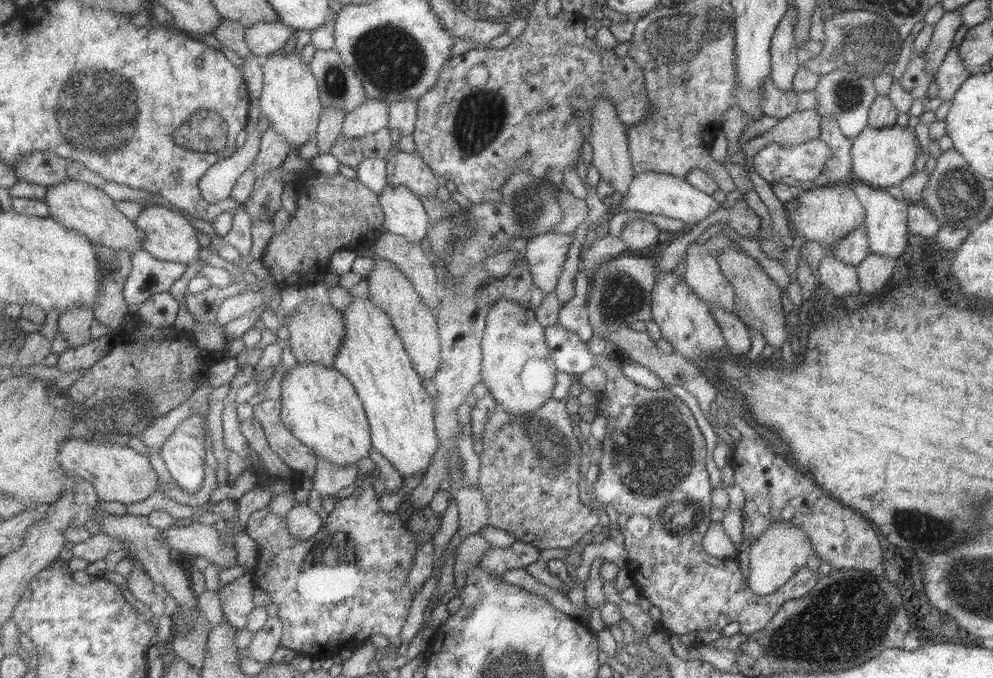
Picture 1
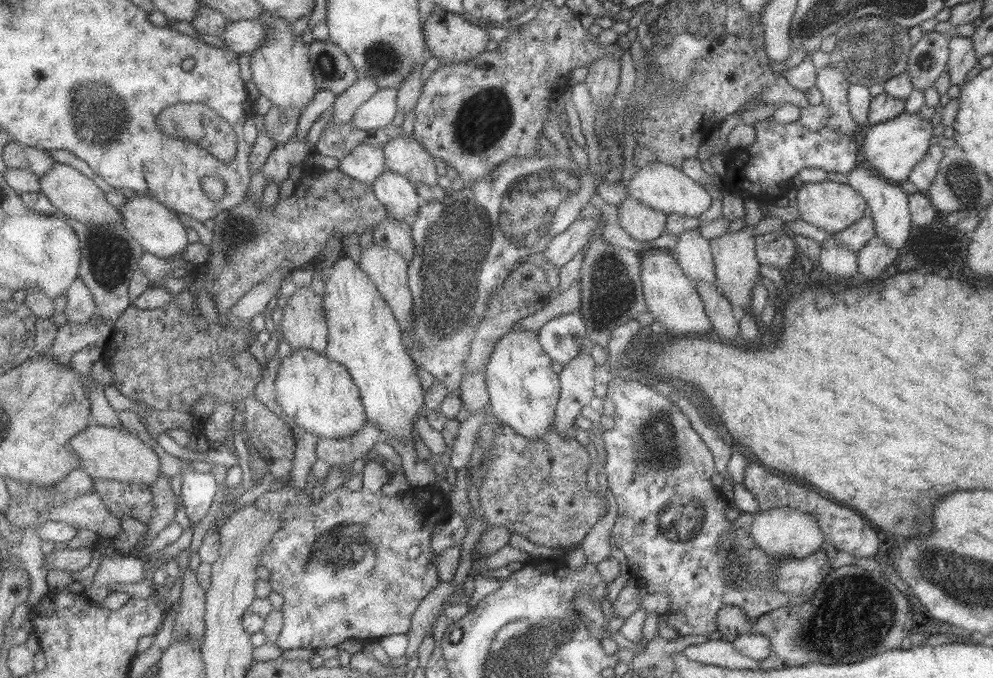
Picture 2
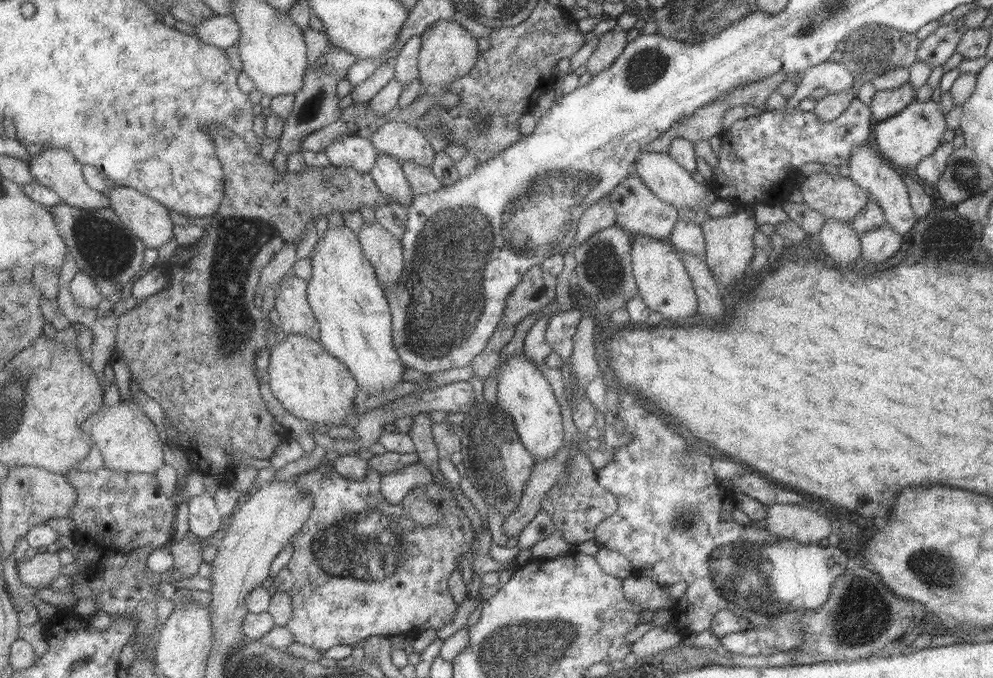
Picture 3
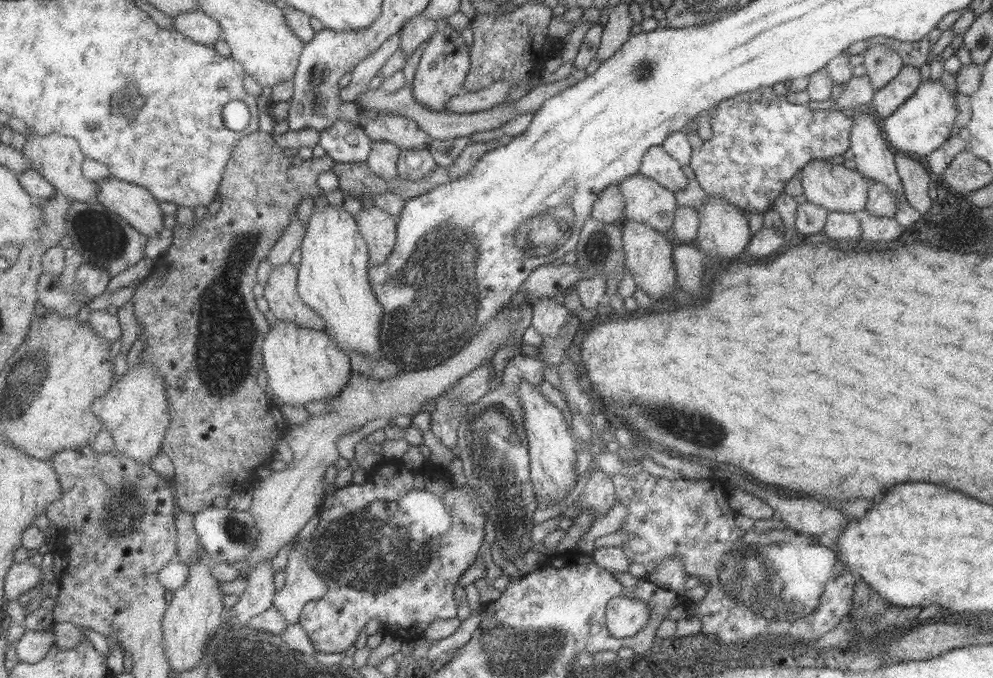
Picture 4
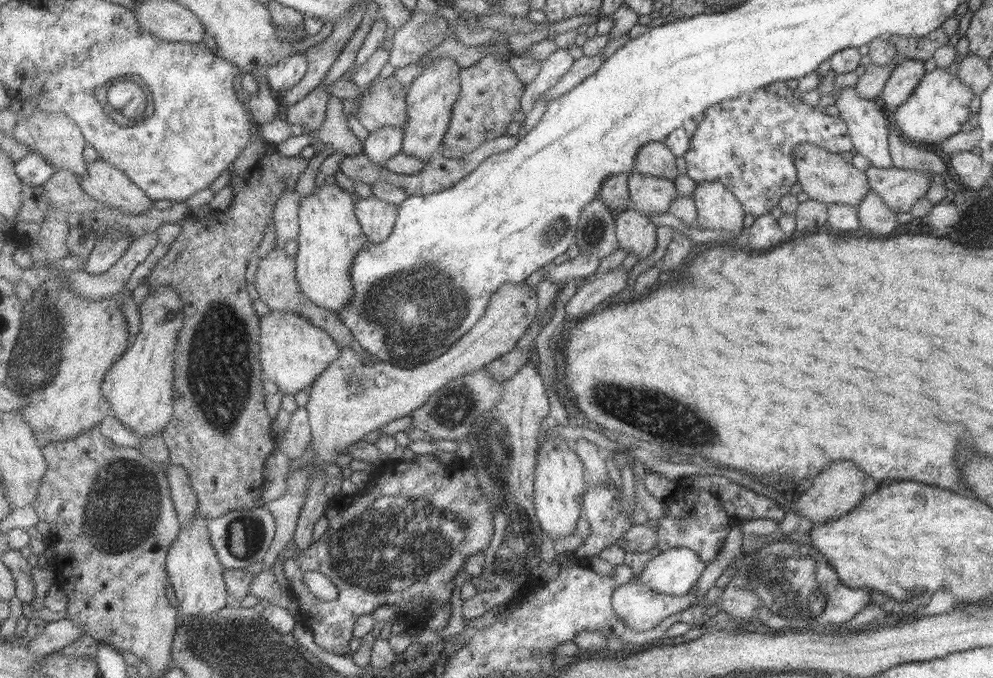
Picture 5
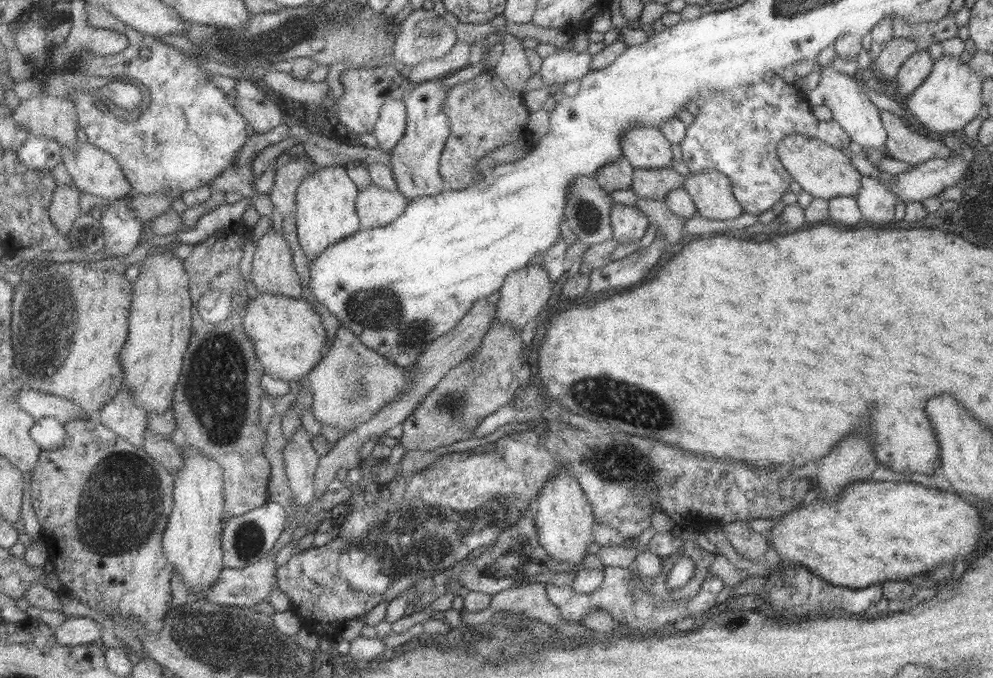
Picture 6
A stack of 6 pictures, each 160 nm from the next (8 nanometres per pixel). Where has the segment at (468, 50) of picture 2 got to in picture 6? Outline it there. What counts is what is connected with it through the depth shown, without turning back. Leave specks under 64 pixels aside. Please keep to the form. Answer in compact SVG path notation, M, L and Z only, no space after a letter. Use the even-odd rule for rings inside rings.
M442 77L419 83L407 98L408 127L402 139L392 150L391 165L401 191L410 201L420 196L433 196L445 189L438 168L442 150L450 136L450 121L442 111L443 99L447 97L447 88L440 83Z

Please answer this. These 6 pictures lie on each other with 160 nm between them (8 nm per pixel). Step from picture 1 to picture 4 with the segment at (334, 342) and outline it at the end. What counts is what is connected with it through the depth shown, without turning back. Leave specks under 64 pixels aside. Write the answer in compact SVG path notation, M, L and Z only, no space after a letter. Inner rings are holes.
M293 264L274 267L264 286L264 298L277 319L323 330L327 328L328 322L302 299L298 291L299 275L300 267Z

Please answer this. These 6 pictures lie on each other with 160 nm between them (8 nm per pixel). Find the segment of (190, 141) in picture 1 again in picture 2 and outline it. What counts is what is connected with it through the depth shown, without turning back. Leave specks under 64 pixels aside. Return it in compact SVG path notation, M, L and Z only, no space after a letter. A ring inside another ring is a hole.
M175 104L167 108L167 112L163 112L163 116L159 118L159 126L165 132L171 132L171 136L189 138L189 140L195 140L197 144L203 144L203 148L225 163L238 158L238 134L235 128L224 116L212 110L208 105Z

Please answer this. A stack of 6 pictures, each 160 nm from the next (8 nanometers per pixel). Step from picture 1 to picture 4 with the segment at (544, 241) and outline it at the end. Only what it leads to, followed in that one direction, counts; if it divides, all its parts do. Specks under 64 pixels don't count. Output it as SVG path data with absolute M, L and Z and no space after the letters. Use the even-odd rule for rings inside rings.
M618 182L608 184L592 202L589 216L604 223L619 224L625 218L625 201Z

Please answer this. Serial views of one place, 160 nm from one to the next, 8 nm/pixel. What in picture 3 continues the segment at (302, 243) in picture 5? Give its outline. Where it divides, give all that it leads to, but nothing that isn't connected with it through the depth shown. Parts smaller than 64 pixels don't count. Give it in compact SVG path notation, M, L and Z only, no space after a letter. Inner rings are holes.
M346 224L340 227L329 227L323 237L319 238L315 244L312 252L312 278L309 280L309 286L307 289L309 304L314 309L315 316L318 317L320 322L322 338L321 342L325 345L327 352L330 352L333 356L339 357L349 368L350 371L355 375L361 388L364 388L372 396L386 395L389 391L395 392L398 382L403 382L404 372L406 371L406 364L401 360L400 354L395 350L393 340L393 315L389 304L389 300L386 297L386 289L383 288L381 281L378 279L376 268L367 258L364 248L362 247L360 236L353 230L350 229Z

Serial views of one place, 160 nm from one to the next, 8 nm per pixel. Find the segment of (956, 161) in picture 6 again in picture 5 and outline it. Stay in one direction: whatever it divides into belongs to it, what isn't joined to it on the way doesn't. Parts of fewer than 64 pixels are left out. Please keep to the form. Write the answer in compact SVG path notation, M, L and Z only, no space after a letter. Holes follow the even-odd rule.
M867 167L865 174L870 190L892 210L909 212L916 200L923 198L932 178L923 171L912 171L897 167Z

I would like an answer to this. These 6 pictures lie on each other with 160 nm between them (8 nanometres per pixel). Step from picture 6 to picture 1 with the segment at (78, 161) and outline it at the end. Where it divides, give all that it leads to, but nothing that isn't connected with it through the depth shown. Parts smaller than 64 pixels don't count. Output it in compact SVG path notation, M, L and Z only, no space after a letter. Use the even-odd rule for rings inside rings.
M162 205L145 206L143 212L134 223L146 232L143 249L151 253L155 258L164 261L193 263L197 260L202 249L197 240L197 229L193 228L183 214L173 212Z

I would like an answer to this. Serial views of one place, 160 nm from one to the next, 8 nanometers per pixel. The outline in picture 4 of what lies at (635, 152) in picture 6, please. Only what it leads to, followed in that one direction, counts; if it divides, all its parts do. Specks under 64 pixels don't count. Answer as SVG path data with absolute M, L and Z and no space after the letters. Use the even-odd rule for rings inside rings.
M661 145L649 147L642 156L638 173L655 180L672 193L685 186L687 178L681 165L663 150Z

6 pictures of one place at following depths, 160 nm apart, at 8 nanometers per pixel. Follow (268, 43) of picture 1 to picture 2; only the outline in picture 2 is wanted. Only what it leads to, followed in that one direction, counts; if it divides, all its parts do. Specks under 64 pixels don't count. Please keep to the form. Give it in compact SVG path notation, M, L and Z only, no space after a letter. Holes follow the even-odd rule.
M259 20L231 21L221 39L239 54L252 53L262 47L267 32L267 25Z

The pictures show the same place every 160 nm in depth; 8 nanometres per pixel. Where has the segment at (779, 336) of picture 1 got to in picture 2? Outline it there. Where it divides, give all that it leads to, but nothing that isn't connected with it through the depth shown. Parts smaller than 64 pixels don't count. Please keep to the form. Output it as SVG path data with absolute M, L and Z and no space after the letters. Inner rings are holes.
M747 196L743 198L744 214L742 216L745 225L735 232L723 233L721 236L710 238L709 246L714 263L714 273L717 288L731 303L738 304L746 312L750 306L751 288L757 284L759 278L759 264L754 252L754 236L752 230L754 224L761 220L765 214L761 210L760 200Z

